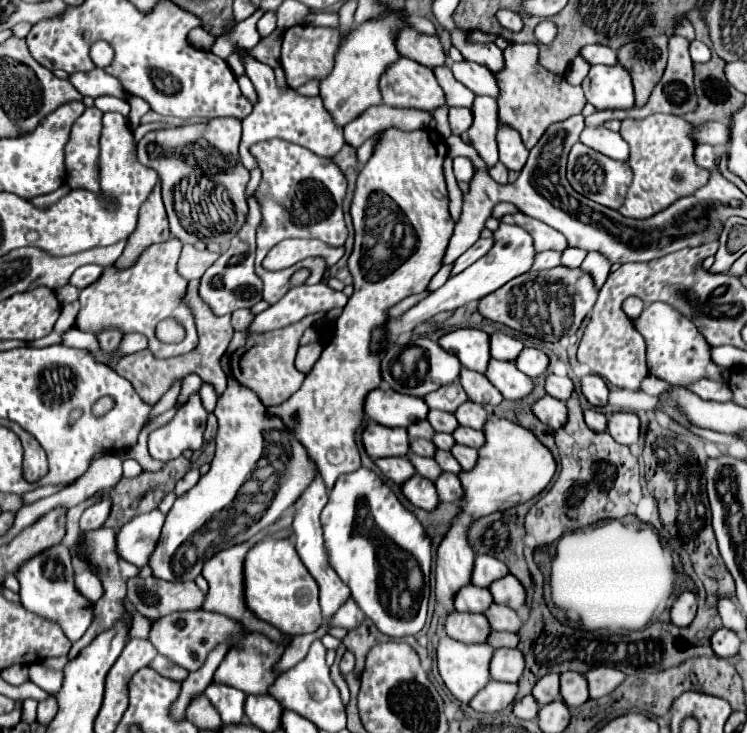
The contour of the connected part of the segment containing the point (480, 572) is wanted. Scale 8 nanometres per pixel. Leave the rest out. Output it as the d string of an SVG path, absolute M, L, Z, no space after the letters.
M476 556L472 570L472 584L488 588L492 580L504 578L504 574L508 574L508 568L500 560L494 560L492 556Z

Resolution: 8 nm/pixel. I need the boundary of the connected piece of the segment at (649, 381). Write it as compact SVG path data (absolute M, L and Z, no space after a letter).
M652 374L642 382L642 390L644 390L646 394L650 394L650 396L658 396L658 394L664 392L668 386L670 386L668 382L664 382L664 380L660 380L660 378L652 376Z

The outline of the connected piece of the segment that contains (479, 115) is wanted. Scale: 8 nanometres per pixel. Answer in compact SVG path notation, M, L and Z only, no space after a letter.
M476 96L472 114L474 114L474 124L468 132L462 134L462 140L468 142L480 154L480 158L486 162L488 168L492 168L498 162L496 100L488 96Z

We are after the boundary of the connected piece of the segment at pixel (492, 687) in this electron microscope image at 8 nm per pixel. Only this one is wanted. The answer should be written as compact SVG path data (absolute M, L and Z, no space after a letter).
M488 682L488 686L484 690L480 690L474 698L472 698L472 708L478 712L502 712L508 704L514 702L518 694L518 684L506 684L506 682Z

